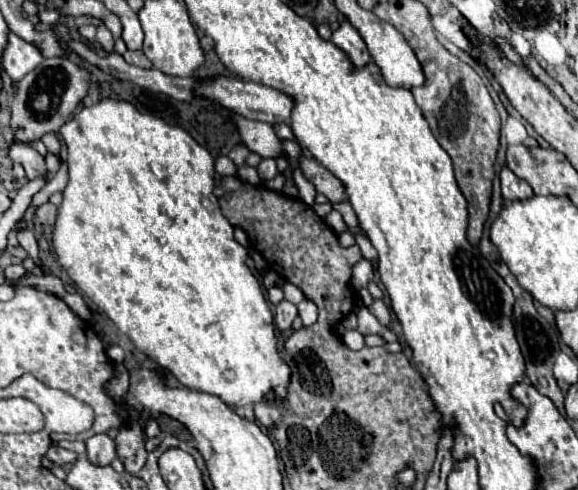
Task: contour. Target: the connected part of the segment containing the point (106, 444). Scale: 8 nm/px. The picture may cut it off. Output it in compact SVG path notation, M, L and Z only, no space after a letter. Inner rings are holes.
M105 433L93 435L91 439L85 441L85 445L87 445L87 457L95 465L109 465L117 457L115 441Z

